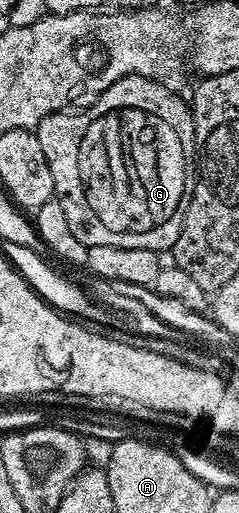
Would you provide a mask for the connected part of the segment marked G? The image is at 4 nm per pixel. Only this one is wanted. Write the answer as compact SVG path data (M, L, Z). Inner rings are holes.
M123 76L87 108L55 112L35 128L54 174L55 199L66 210L74 238L87 248L126 246L160 252L174 246L198 153L192 109L168 86L145 76Z

